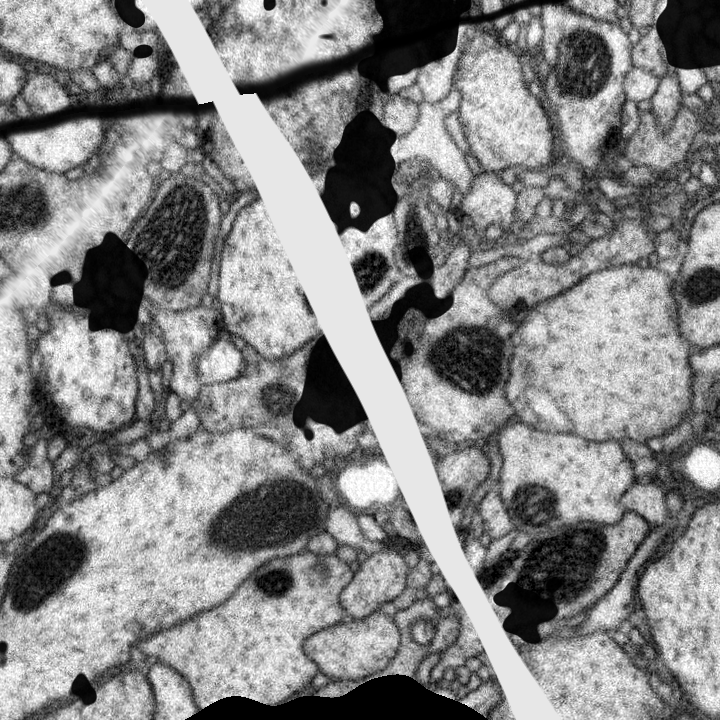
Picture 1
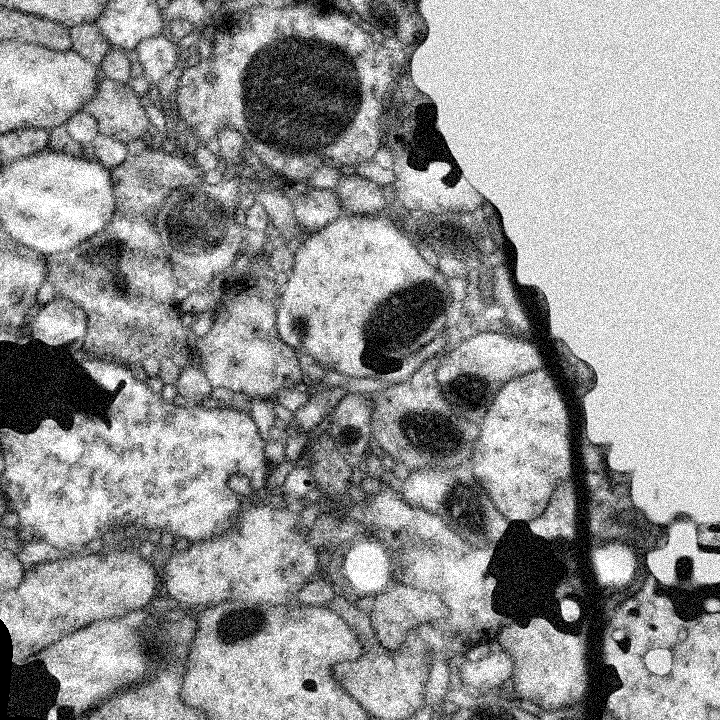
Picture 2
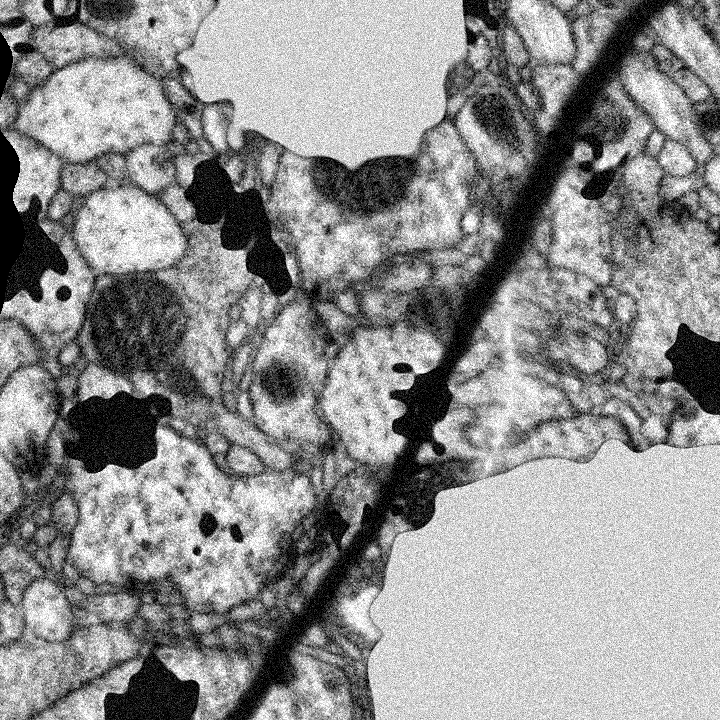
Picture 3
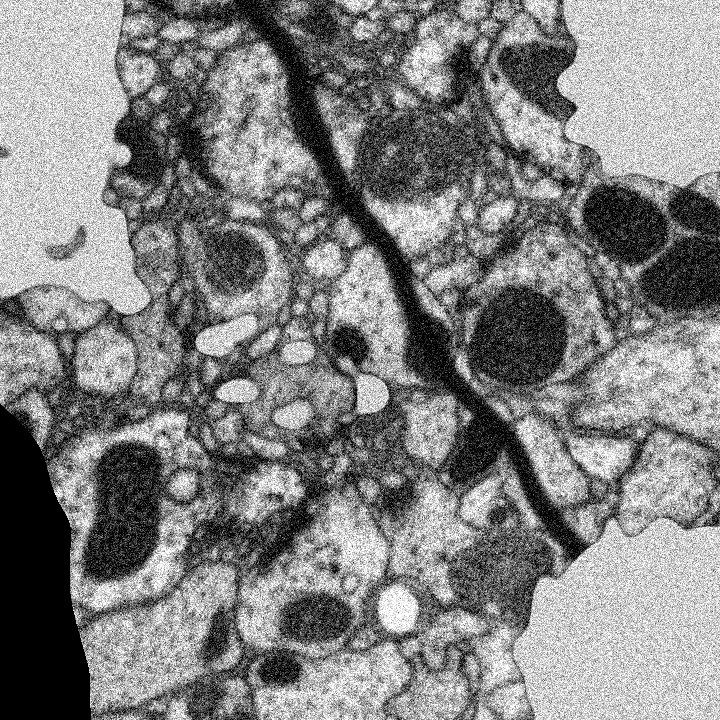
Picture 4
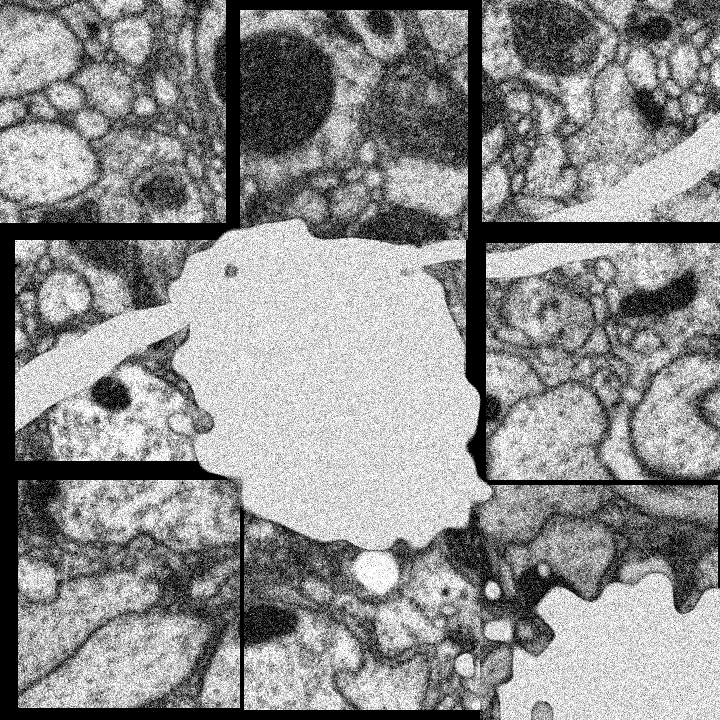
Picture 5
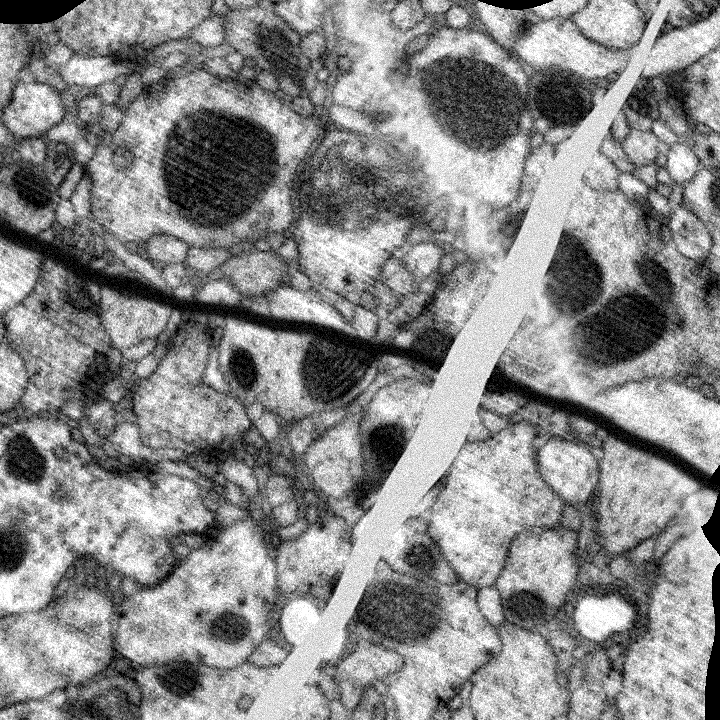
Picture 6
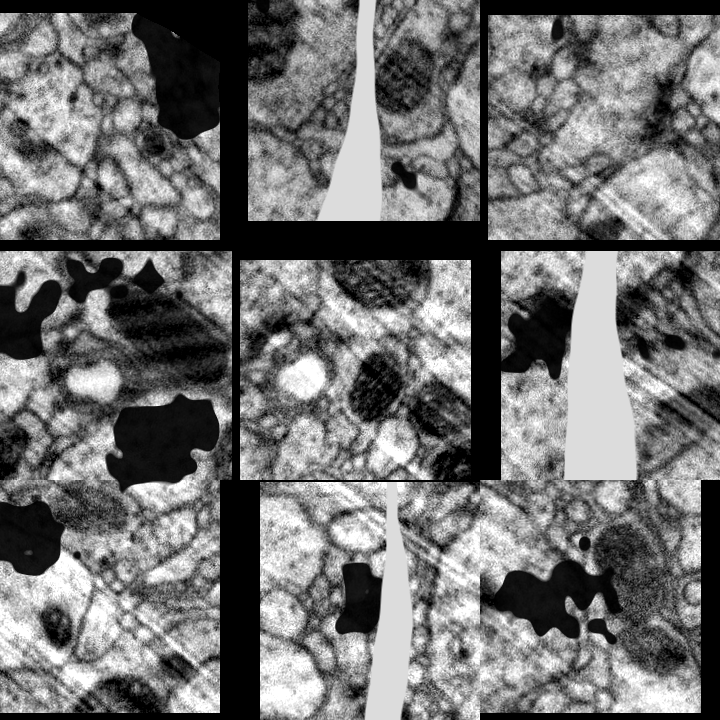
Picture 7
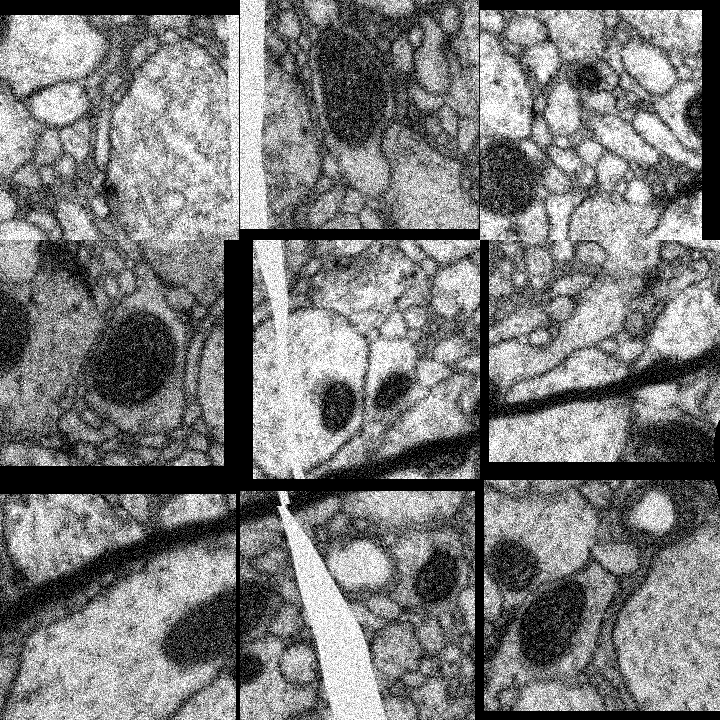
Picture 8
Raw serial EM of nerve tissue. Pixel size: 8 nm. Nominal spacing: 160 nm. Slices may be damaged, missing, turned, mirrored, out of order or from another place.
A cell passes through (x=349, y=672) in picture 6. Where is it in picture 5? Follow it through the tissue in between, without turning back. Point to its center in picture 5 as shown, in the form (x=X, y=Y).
(x=400, y=623)

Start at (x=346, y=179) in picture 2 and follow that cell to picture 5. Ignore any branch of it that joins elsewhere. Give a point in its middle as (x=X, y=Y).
(x=347, y=201)

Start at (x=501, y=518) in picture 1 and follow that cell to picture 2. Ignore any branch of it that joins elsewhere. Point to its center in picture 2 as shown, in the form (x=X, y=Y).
(x=490, y=672)

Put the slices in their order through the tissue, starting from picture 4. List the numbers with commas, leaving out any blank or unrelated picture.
4, 6, 2, 5, 3, 7, 8, 1

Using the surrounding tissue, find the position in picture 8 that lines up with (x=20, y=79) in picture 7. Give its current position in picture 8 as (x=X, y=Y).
(x=450, y=20)

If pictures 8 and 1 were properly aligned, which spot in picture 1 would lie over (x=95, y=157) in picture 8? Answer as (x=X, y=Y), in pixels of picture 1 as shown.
(x=151, y=65)

